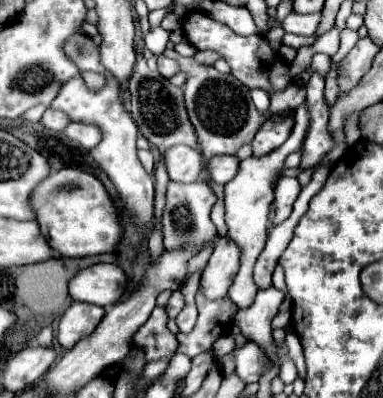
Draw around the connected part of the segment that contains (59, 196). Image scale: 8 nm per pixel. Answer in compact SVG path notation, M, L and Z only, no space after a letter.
M62 167L58 171L52 171L38 187L34 187L30 195L30 207L36 213L36 221L40 225L42 235L46 235L46 241L50 247L54 247L56 257L88 257L88 255L100 255L106 251L112 251L114 245L120 239L120 223L116 209L104 189L104 185L90 173L84 173L74 167Z

